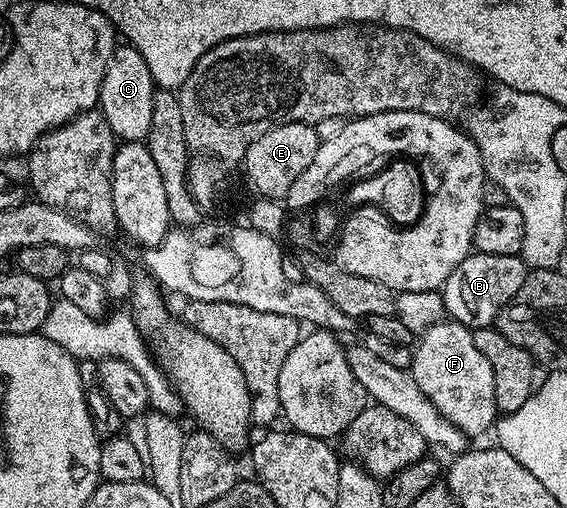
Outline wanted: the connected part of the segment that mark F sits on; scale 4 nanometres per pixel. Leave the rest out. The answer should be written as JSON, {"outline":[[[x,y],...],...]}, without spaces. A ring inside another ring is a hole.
{"outline":[[[444,319],[429,327],[418,338],[417,344],[413,349],[411,358],[411,368],[409,370],[411,378],[425,391],[429,403],[453,423],[453,427],[466,433],[468,438],[475,439],[483,432],[490,430],[497,420],[497,410],[495,407],[495,396],[493,395],[493,367],[489,367],[489,359],[477,351],[477,343],[473,343],[473,332],[460,321]]]}

